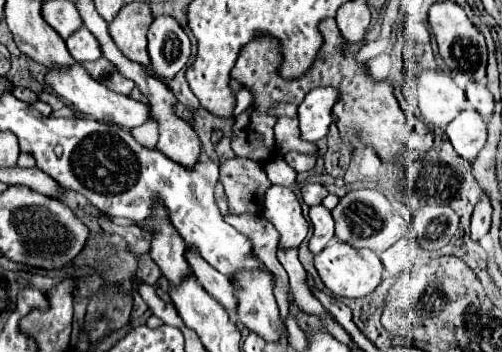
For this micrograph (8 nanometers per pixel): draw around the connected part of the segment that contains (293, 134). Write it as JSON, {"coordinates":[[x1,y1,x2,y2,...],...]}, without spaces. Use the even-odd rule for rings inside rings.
{"coordinates":[[281,117,275,125,275,139,277,139,277,147,283,153,289,153,289,151,297,151,297,153,305,153,305,155,317,155,319,153,315,143,303,141,295,119]]}

